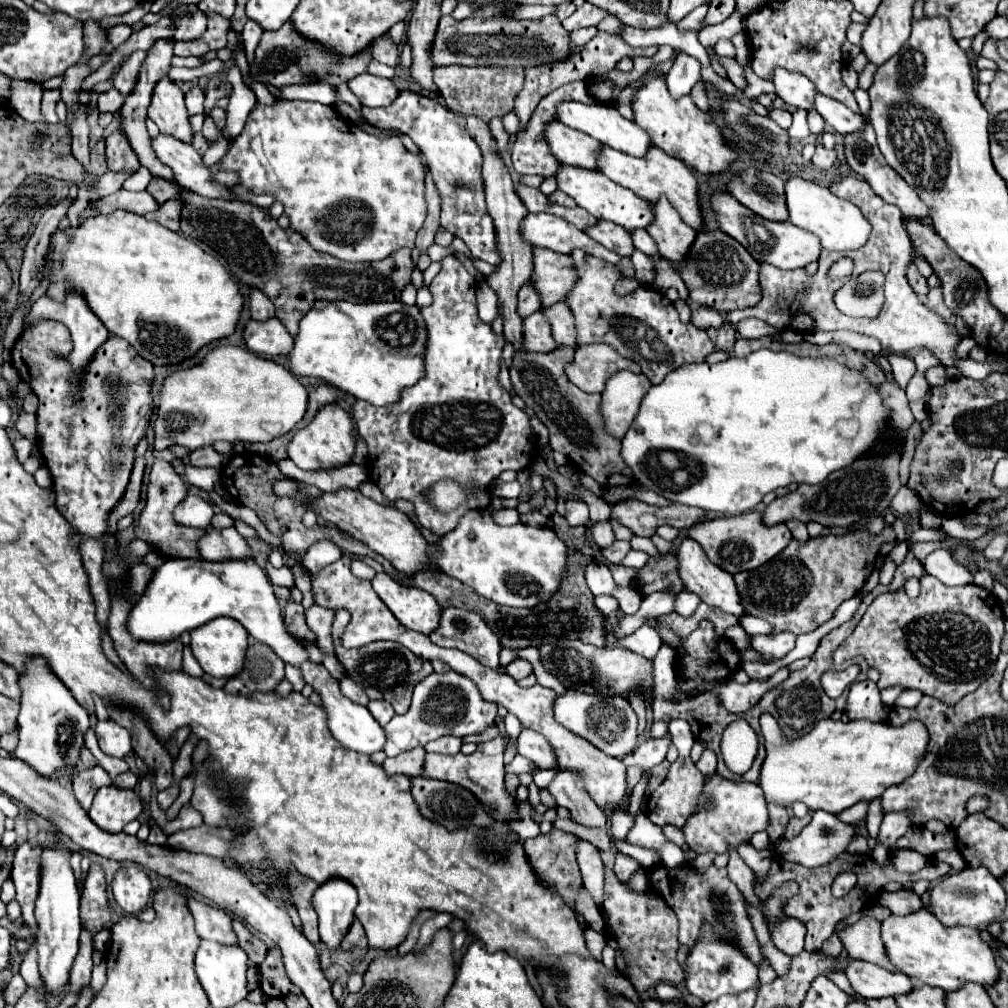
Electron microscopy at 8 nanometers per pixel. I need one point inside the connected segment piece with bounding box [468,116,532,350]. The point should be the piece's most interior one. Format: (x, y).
(503, 205)

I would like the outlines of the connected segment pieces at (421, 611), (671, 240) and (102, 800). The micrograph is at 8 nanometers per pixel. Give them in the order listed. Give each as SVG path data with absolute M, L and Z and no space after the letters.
M384 572L374 576L372 588L406 628L422 634L430 634L438 628L440 606L426 590L398 584Z
M664 198L650 202L650 208L654 210L654 222L650 222L646 232L658 244L658 254L666 260L682 262L696 238L696 230L690 228Z
M104 786L96 792L88 816L106 832L122 832L122 828L142 814L144 806L134 790Z

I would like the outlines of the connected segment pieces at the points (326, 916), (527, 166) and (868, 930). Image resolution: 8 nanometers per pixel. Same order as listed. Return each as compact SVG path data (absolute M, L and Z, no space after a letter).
M330 878L330 882L322 882L322 886L318 886L312 894L312 906L318 914L320 920L320 940L330 948L338 948L340 940L344 938L344 934L348 932L352 920L354 920L354 908L358 904L358 896L354 886L350 886L350 882L346 882L344 878Z
M572 82L572 84L566 84L554 92L550 92L546 98L540 100L540 104L536 106L530 122L520 128L516 132L516 140L512 144L512 164L514 164L514 170L518 174L540 174L544 178L550 178L556 174L558 170L558 160L552 156L546 140L544 140L544 124L554 120L556 118L556 104L562 102L562 100L580 100L580 102L598 102L590 92L588 92L588 82Z
M860 918L856 924L844 928L840 932L840 940L844 948L848 950L850 958L866 960L876 966L882 966L886 970L896 970L884 950L882 938L880 938L880 922L874 918Z

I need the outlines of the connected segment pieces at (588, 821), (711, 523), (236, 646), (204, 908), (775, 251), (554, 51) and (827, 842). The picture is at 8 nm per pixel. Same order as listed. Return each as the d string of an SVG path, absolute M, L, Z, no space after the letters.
M560 772L548 786L548 792L556 798L558 806L566 806L572 812L572 820L586 828L606 830L604 812L586 794L580 778L570 772Z
M746 512L732 518L716 518L716 520L704 520L688 530L688 536L694 538L704 552L710 556L710 560L720 566L722 570L730 574L738 574L744 570L754 570L774 558L778 552L784 550L784 546L790 542L792 534L786 524L778 526L766 526L762 522L760 512Z
M218 618L192 632L190 648L192 648L194 658L198 660L198 664L202 666L206 674L214 678L232 678L244 668L244 658L248 650L248 634L232 618Z
M188 898L188 908L196 922L196 934L220 944L236 944L236 934L232 930L232 916L208 902Z
M712 192L710 196L712 210L716 214L716 220L720 224L720 230L738 240L758 262L768 262L784 270L800 268L810 264L812 260L818 260L820 256L820 242L814 238L814 234L808 234L808 230L802 230L800 226L794 226L792 222L770 222L766 218L758 218L752 210L738 204L736 198L730 192Z
M442 16L430 60L434 66L462 64L462 66L542 66L564 62L572 54L570 32L560 24L556 16L544 16L540 20L516 20L516 18L466 18L456 22L452 16Z
M818 810L812 814L812 822L802 828L802 832L790 840L780 840L776 844L776 852L784 858L784 860L790 860L790 862L798 862L802 866L808 866L808 868L818 868L818 866L826 866L830 864L834 858L838 858L838 854L844 854L850 840L854 840L858 836L858 828L854 824L848 824L848 822L842 822L838 816L830 814L830 812L824 812L824 810Z

